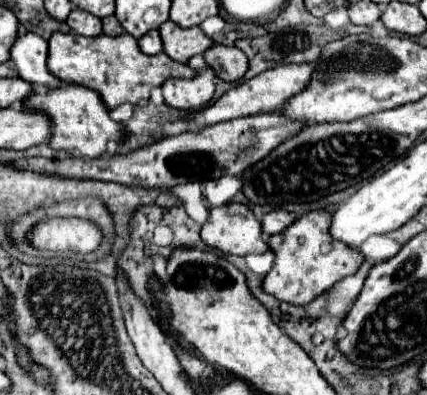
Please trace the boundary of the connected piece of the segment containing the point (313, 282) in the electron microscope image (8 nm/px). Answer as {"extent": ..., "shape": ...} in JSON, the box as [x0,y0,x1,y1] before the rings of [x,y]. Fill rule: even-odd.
{"extent":[261,209,363,305],"shape":[[[281,209],[271,211],[263,217],[261,221],[263,233],[271,235],[267,243],[269,243],[269,249],[275,253],[273,267],[263,279],[265,293],[291,305],[307,305],[309,301],[313,301],[315,297],[331,289],[337,281],[355,273],[361,267],[363,255],[359,249],[345,249],[345,245],[329,237],[329,231],[327,231],[329,217],[331,217],[331,211],[311,211],[297,219],[293,213],[287,213]]]}

